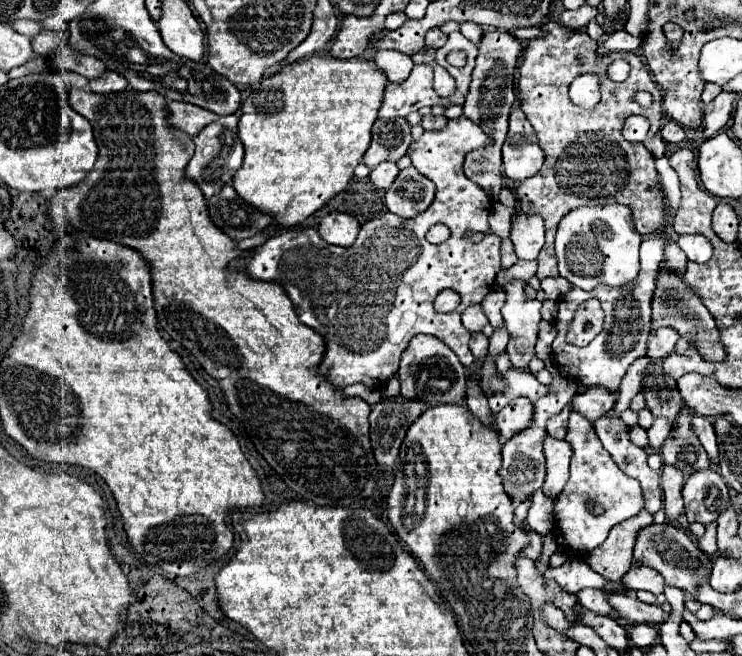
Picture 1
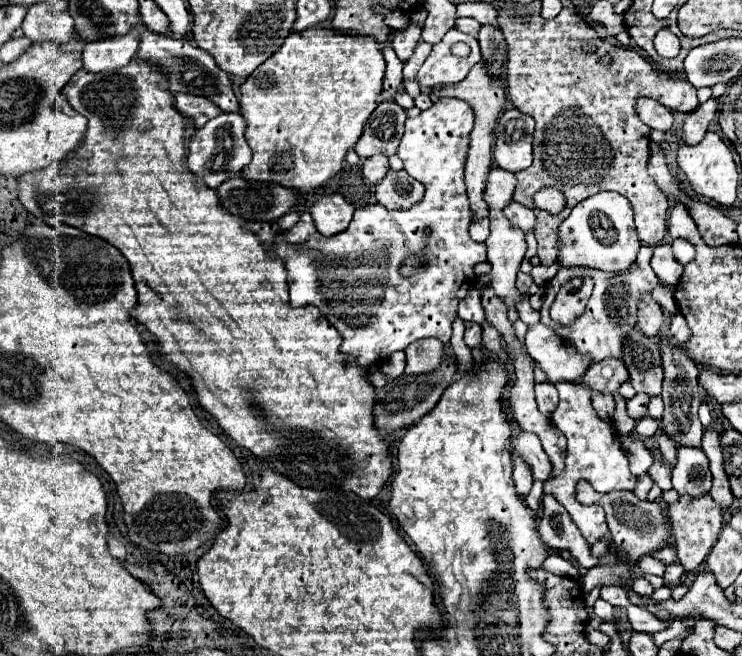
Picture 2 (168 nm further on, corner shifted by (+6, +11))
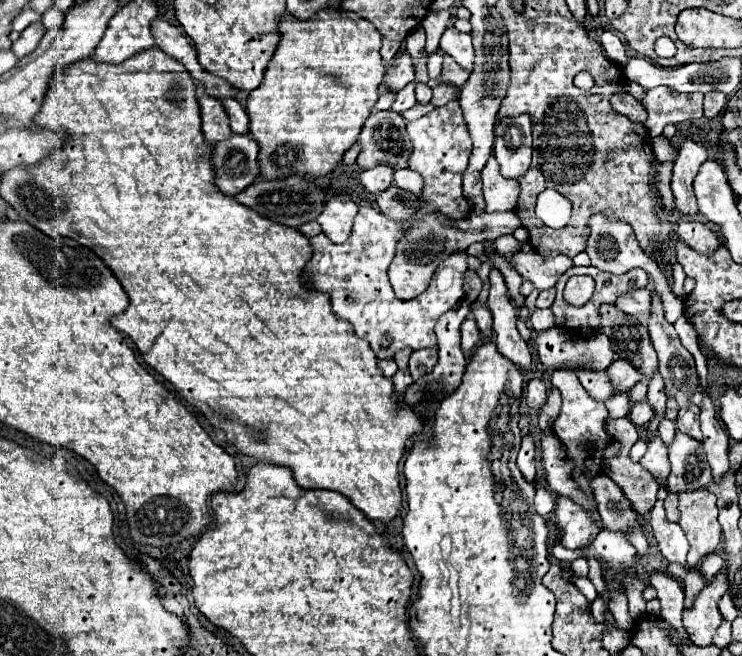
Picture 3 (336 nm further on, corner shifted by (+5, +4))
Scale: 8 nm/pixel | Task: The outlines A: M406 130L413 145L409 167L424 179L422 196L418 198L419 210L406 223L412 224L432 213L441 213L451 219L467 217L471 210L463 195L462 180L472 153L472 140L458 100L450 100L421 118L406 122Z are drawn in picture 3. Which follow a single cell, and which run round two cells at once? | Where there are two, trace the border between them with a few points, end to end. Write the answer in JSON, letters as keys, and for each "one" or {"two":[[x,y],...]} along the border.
{"A":"one"}

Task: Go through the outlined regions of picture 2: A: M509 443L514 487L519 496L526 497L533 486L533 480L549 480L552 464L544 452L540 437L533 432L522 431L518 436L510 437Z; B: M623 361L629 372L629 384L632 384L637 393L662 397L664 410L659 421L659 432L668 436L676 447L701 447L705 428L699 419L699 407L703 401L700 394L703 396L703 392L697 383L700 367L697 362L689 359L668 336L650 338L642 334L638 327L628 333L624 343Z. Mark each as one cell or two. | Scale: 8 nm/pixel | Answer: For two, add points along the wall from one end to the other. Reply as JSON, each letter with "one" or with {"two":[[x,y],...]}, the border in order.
{"A":{"two":[[513,459],[519,457],[529,468],[533,479]]},"B":{"two":[[659,338],[658,345],[663,370],[661,395]]}}

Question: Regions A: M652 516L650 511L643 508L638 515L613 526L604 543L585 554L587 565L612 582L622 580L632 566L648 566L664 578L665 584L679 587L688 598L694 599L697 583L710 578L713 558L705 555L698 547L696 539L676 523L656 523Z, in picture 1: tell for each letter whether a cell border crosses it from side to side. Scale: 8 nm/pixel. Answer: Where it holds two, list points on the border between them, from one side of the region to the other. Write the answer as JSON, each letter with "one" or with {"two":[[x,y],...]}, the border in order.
{"A":{"two":[[653,522],[644,526],[636,534],[632,548],[632,565]]}}

